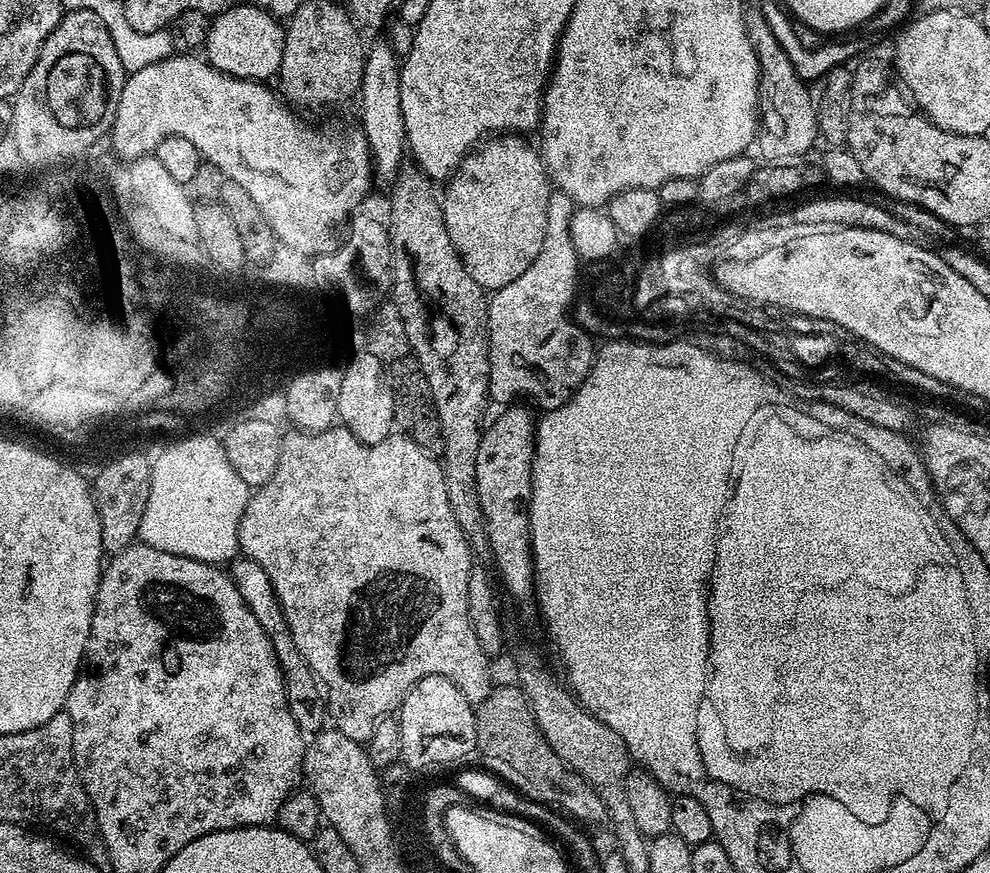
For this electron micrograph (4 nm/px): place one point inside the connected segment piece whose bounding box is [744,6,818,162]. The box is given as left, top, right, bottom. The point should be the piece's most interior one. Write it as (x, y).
(787, 113)

